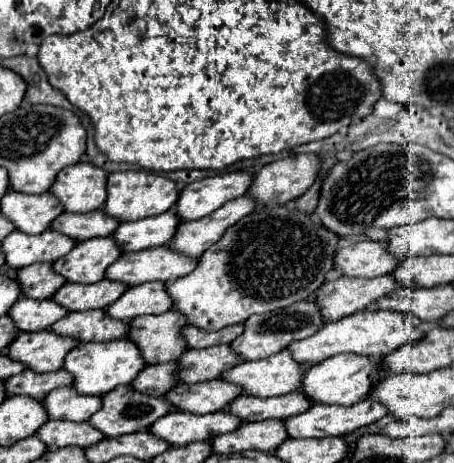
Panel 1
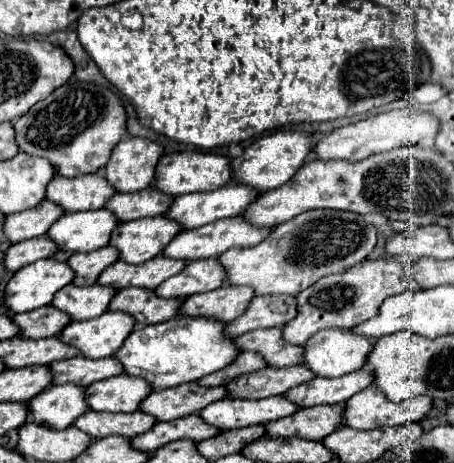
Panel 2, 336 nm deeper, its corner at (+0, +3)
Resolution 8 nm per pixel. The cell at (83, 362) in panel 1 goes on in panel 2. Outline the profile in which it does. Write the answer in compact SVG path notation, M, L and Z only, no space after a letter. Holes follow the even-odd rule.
M176 317L164 323L138 327L124 341L116 357L122 361L128 375L144 377L154 389L170 389L182 383L192 383L204 375L216 373L240 355L240 347L224 333L226 323L212 317Z

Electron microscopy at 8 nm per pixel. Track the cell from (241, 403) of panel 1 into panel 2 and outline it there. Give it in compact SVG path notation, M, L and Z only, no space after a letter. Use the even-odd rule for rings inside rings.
M360 369L342 377L314 377L308 383L302 383L286 393L290 401L300 407L308 405L334 405L348 401L354 393L360 393L368 385L372 385L374 377L370 369ZM300 401L314 401L314 403L300 403ZM322 401L322 403L316 403Z

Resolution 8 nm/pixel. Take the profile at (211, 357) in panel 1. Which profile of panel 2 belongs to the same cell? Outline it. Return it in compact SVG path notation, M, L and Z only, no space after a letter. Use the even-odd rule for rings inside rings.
M268 327L244 333L236 339L242 351L260 353L270 367L288 367L304 363L304 349L282 339L282 327Z

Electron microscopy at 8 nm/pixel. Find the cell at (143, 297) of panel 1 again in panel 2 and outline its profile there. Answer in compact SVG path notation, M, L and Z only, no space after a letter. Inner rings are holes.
M216 257L212 259L200 259L200 261L190 261L184 271L180 271L178 275L166 279L162 285L158 285L156 293L160 297L190 297L194 293L202 293L202 291L212 291L218 289L220 285L224 285L226 281L226 271L224 265L220 265L220 261Z

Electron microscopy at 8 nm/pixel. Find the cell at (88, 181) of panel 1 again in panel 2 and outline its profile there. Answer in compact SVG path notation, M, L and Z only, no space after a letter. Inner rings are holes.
M124 137L112 151L104 177L118 193L132 193L150 187L156 177L156 165L164 147L142 137Z

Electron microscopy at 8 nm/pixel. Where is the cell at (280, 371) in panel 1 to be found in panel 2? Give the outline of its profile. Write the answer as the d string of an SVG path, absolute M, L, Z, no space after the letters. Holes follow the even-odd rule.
M322 329L304 345L304 365L316 375L340 377L364 367L372 339L352 333L352 329Z

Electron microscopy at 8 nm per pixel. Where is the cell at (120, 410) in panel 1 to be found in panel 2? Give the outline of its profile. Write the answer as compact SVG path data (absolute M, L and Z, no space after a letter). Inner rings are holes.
M196 383L178 385L176 389L152 391L142 403L144 413L154 415L158 421L174 421L184 415L200 413L206 405L220 401L228 395L224 387L202 387Z

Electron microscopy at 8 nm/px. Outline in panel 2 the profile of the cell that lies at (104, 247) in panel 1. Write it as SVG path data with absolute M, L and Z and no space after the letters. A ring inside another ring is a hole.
M164 215L134 219L116 227L110 245L120 251L122 261L138 265L158 257L182 229L182 225Z

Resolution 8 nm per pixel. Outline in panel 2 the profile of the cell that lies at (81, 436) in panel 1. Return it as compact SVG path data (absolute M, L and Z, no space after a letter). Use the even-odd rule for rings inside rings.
M86 411L82 417L76 419L76 427L86 431L94 439L104 439L110 435L124 435L124 437L136 437L144 431L152 429L156 423L156 417L150 417L148 413L136 411L128 415L116 415L116 413L98 413L98 411Z

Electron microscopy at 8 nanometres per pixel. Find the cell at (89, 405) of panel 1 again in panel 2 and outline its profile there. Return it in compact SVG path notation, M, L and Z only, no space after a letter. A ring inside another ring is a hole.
M118 375L98 383L92 383L86 389L88 407L94 411L112 411L112 413L134 413L140 409L144 397L152 393L152 385L142 377Z

